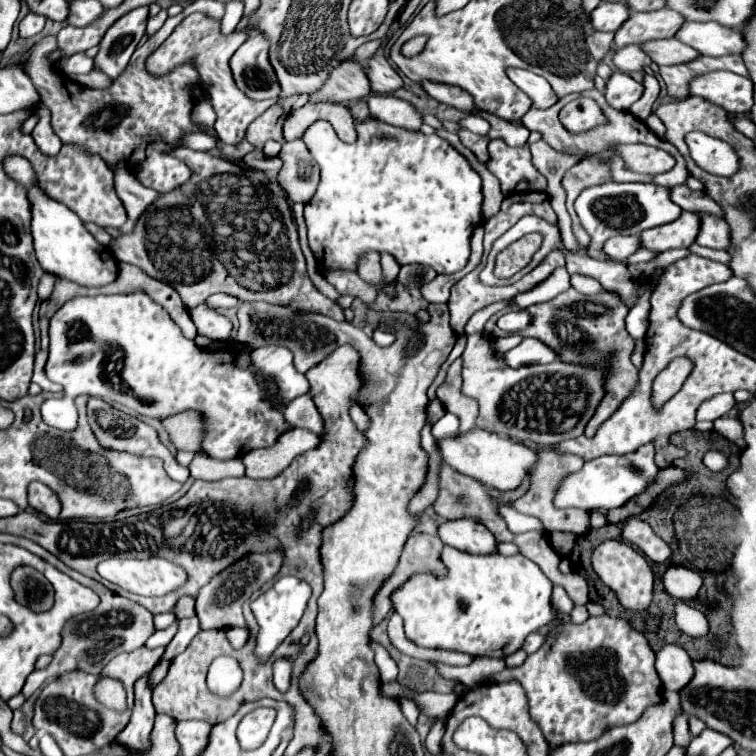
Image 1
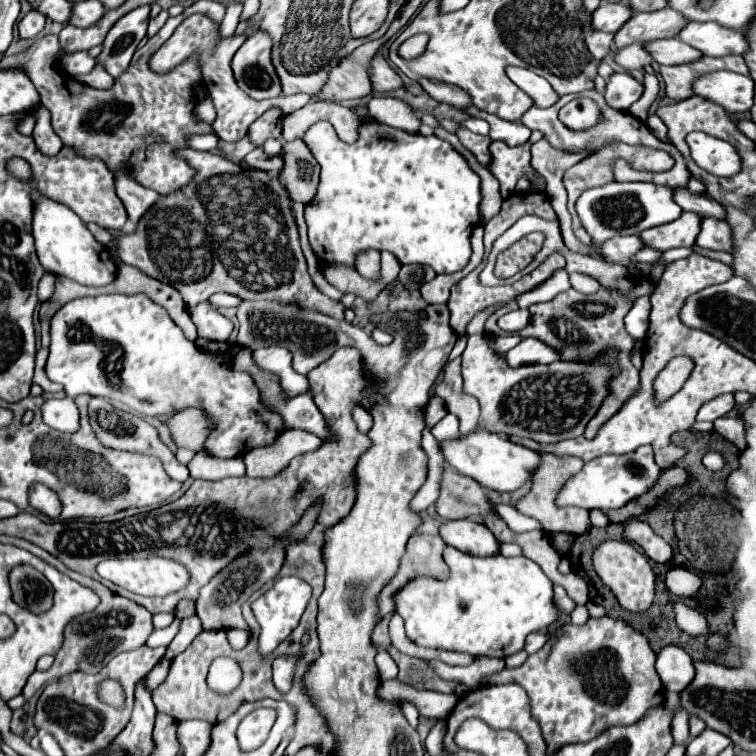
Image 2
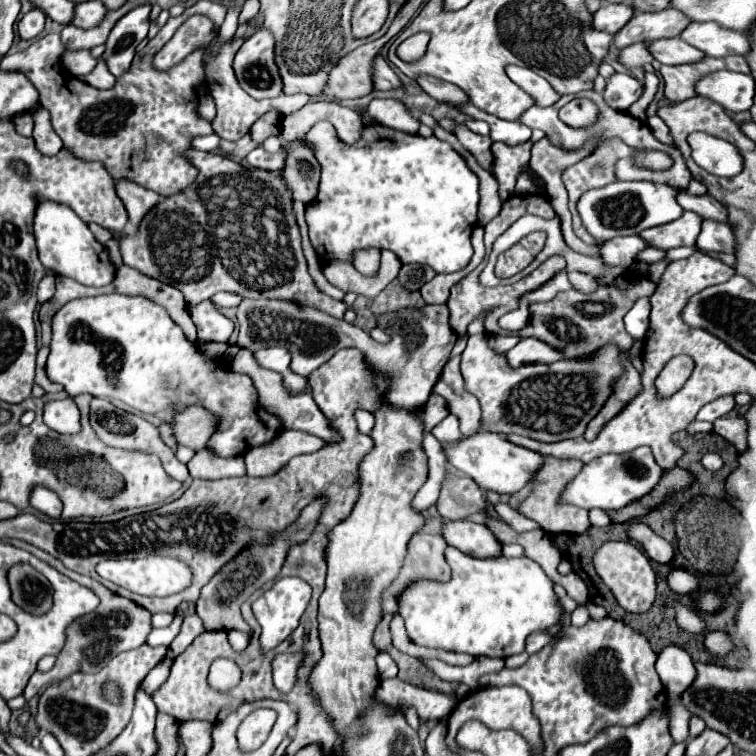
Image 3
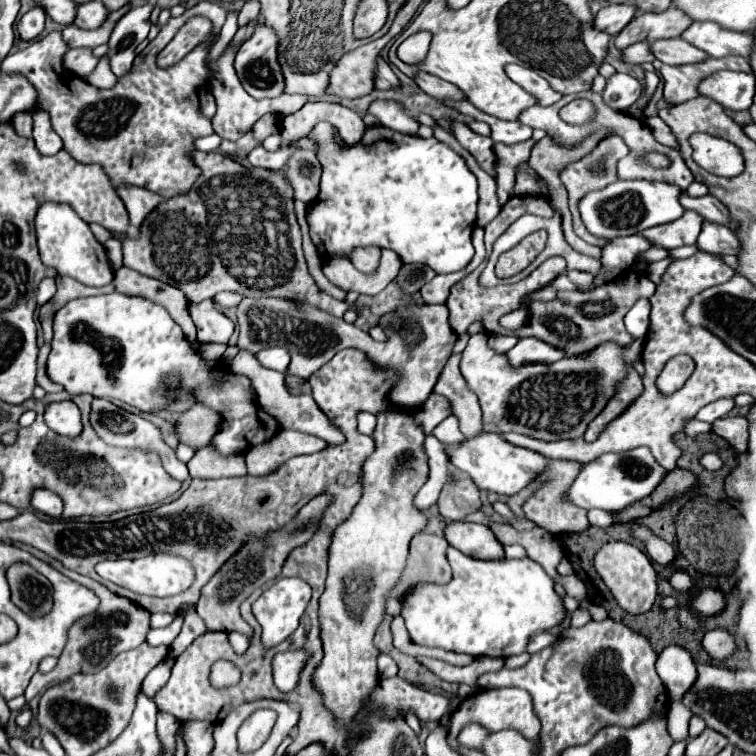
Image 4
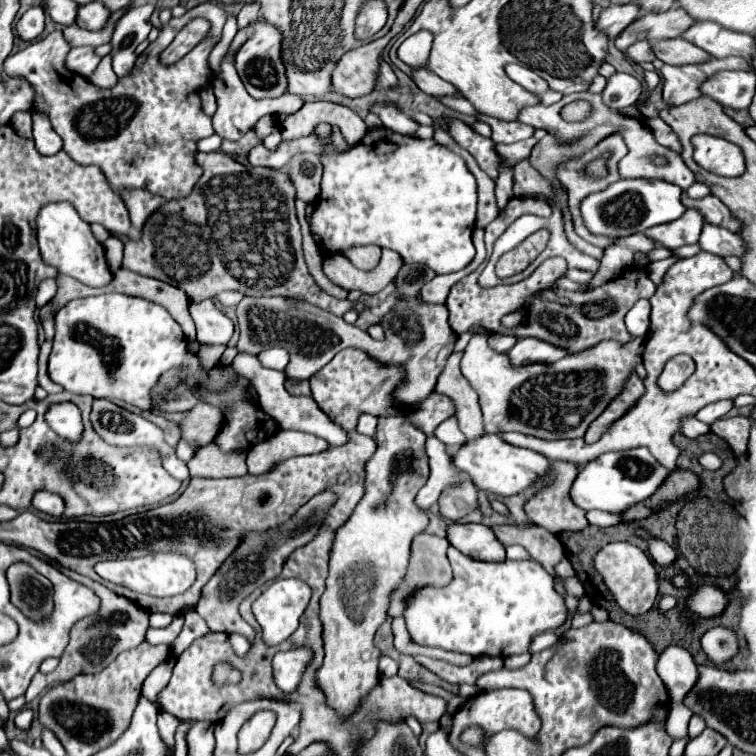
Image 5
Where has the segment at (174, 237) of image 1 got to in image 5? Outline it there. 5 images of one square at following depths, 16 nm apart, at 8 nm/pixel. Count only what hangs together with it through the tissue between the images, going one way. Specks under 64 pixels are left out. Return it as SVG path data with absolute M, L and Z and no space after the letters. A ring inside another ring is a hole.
M196 152L194 158L196 164L204 170L200 180L188 196L166 200L156 212L152 212L138 240L128 238L124 242L124 268L168 282L184 290L188 300L194 303L214 296L220 290L236 290L244 296L298 298L338 317L342 317L352 308L358 308L354 302L338 300L320 290L314 278L308 274L302 256L301 228L294 210L294 188L284 170L244 166L222 152Z

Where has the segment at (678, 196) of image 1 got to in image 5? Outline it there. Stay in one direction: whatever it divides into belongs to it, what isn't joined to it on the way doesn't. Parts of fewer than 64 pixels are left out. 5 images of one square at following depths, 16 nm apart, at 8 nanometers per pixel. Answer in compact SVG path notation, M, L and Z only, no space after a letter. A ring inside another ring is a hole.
M682 194L682 204L686 208L694 208L698 210L710 224L718 224L718 226L724 226L724 228L730 228L732 232L738 232L740 230L740 224L736 220L732 220L728 208L716 200L716 196L706 196L706 198L698 198L698 200L692 200L688 198L686 194Z

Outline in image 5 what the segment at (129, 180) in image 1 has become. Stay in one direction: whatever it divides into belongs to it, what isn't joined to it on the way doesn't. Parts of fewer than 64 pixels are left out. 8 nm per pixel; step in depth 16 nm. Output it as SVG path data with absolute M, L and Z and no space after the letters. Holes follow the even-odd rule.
M132 188L132 190L124 190L122 194L122 200L124 204L128 204L128 212L130 212L130 222L132 222L132 230L130 232L140 232L144 220L150 216L152 210L156 210L164 200L148 190L138 190L138 188Z

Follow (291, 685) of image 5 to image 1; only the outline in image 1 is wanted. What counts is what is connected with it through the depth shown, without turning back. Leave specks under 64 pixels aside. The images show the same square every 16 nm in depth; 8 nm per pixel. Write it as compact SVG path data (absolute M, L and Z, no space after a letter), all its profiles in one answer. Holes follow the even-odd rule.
M276 660L273 664L273 682L282 692L288 690L291 684L292 662L290 660Z

